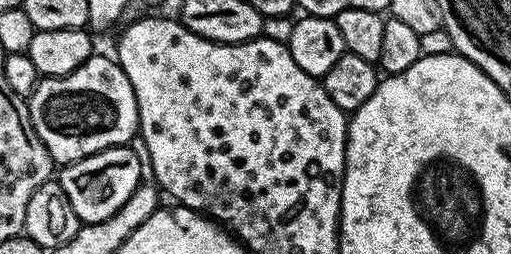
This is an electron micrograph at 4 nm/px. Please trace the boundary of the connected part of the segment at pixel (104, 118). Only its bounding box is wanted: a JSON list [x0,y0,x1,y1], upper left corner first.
[27,53,139,165]

